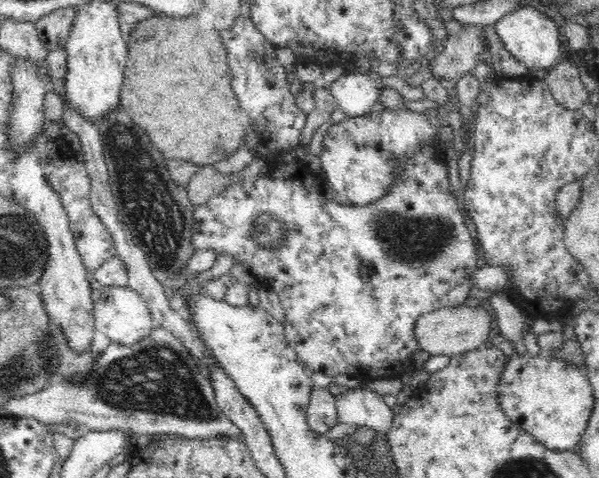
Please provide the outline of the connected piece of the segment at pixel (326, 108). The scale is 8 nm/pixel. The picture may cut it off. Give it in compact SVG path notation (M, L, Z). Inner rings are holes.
M319 87L313 91L315 106L307 113L307 120L303 127L299 144L308 145L312 141L312 135L320 125L330 121L330 115L337 108L335 97L329 87Z

